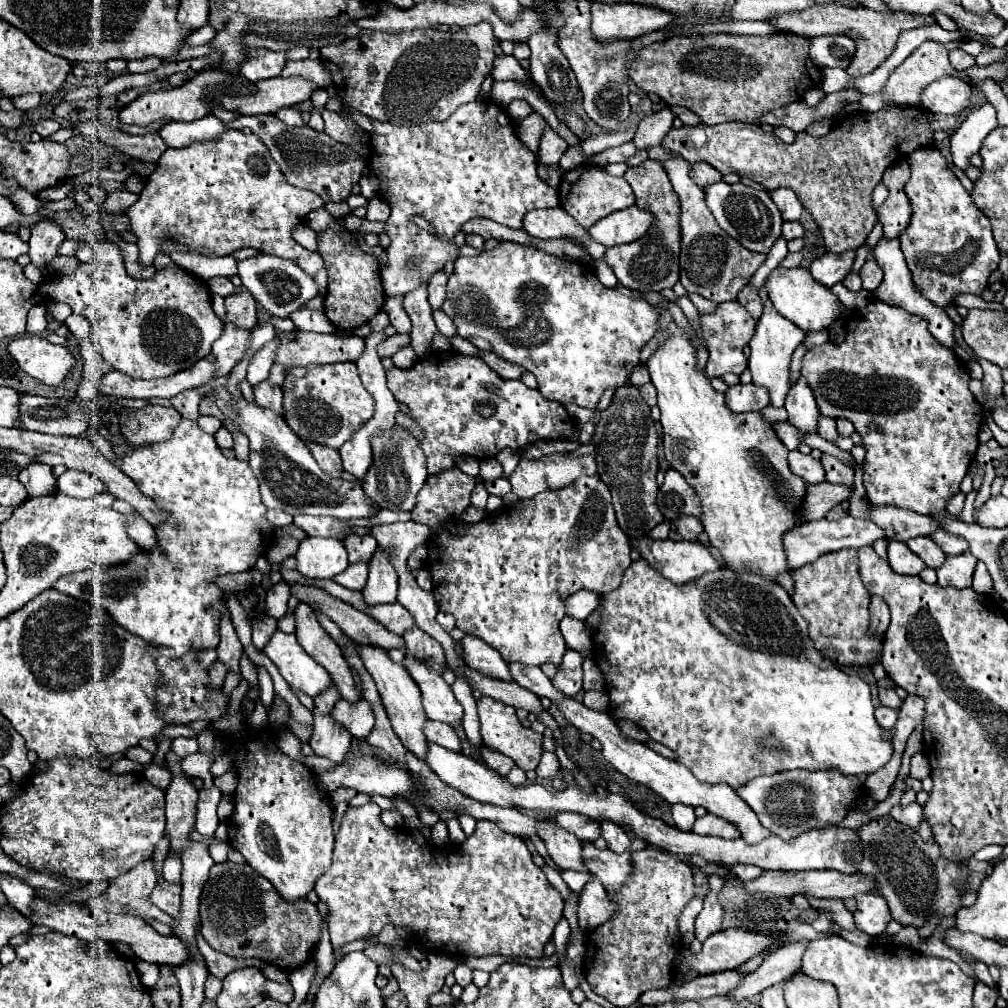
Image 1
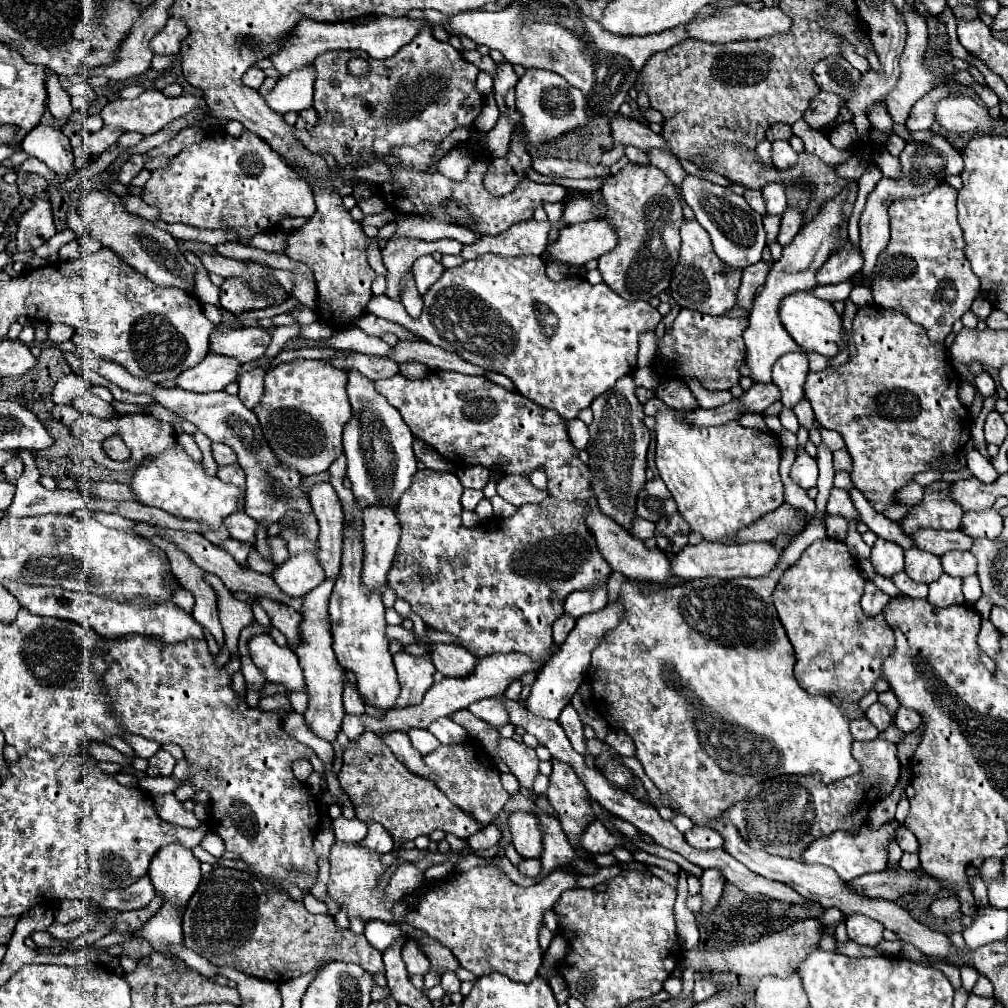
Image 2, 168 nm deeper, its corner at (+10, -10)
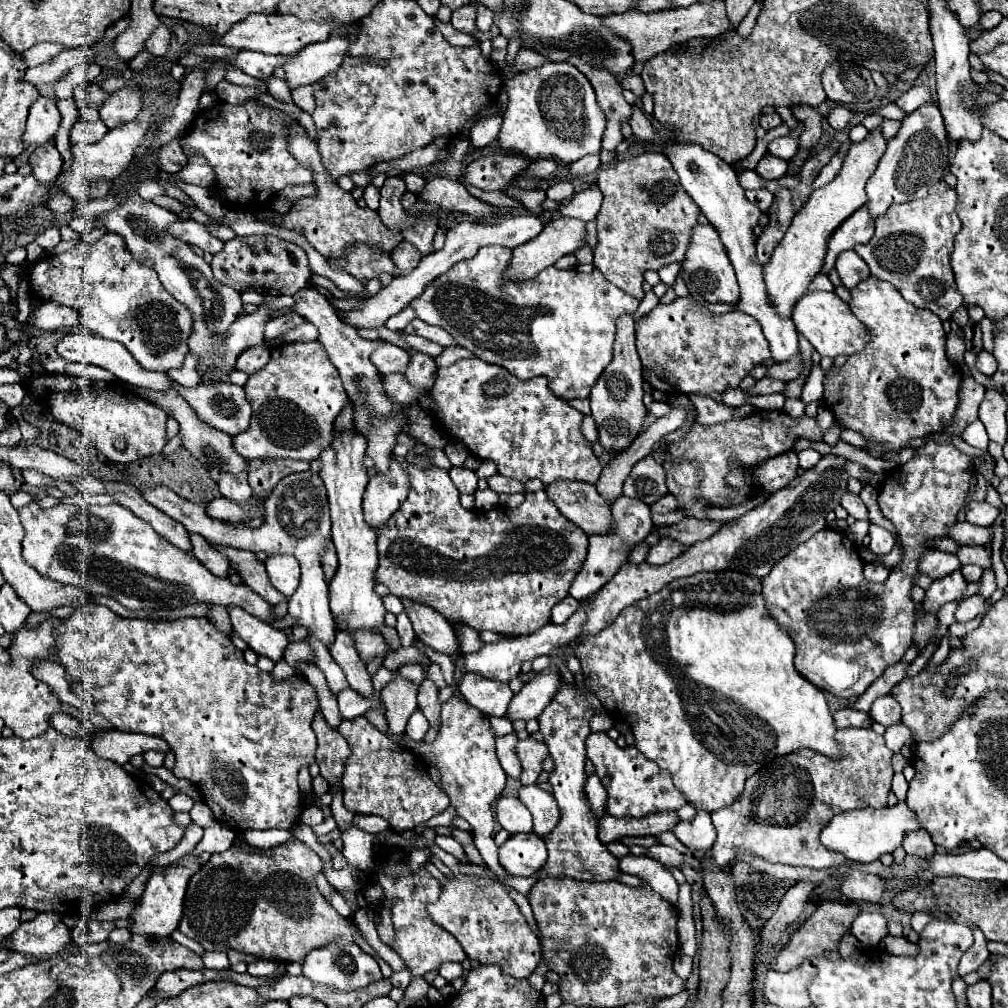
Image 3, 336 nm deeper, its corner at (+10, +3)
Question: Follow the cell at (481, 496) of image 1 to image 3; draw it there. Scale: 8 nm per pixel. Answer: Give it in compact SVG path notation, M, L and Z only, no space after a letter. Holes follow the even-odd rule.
M454 467L450 469L450 479L454 481L456 489L460 493L474 493L478 489L478 477L474 471L466 469L466 467Z

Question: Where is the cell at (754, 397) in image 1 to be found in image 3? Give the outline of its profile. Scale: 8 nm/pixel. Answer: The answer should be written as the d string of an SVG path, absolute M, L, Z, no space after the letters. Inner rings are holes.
M796 355L796 357L792 357L792 359L786 361L786 363L774 363L774 365L768 369L768 375L766 375L766 377L770 377L770 379L780 379L780 381L788 383L788 381L796 379L796 377L800 375L800 371L802 371L802 357Z

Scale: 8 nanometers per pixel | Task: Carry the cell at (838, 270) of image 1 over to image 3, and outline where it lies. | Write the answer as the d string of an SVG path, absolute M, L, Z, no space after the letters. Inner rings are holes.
M862 207L854 215L850 215L828 239L828 249L826 249L822 273L830 273L834 269L836 257L842 251L854 249L854 245L860 245L860 243L868 243L872 239L872 235L874 235L874 221L868 215L866 207Z

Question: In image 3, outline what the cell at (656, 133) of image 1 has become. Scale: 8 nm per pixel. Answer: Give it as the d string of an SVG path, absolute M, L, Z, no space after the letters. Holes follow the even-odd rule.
M592 153L592 155L586 155L586 157L572 163L570 165L570 175L572 177L576 177L576 175L592 175L598 169L600 169L600 153Z

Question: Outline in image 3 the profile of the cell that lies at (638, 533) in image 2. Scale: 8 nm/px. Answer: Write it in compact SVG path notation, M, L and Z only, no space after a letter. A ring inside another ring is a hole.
M624 497L612 503L612 515L614 515L614 523L616 529L610 535L590 535L590 547L588 547L588 557L582 565L582 571L576 575L572 587L570 587L570 595L578 601L584 601L588 597L592 597L594 593L598 593L618 571L618 567L622 563L626 563L628 557L628 549L634 547L636 543L640 543L652 529L652 519L650 519L650 507L646 503L640 503L638 499L630 499Z

